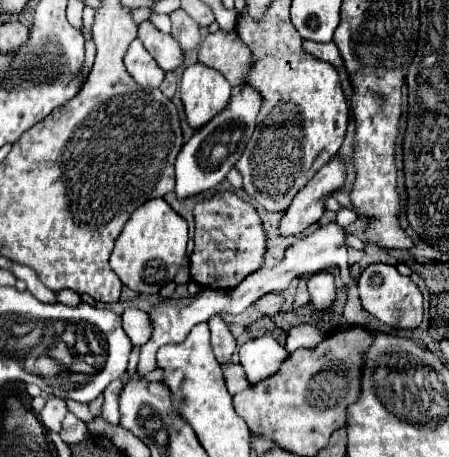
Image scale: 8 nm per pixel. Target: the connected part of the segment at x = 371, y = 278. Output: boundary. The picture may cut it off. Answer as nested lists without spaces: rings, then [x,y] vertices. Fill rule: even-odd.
[[[371,264],[361,272],[361,276],[359,276],[359,298],[361,298],[363,308],[371,316],[375,316],[381,324],[385,324],[393,330],[407,332],[407,330],[413,330],[421,324],[421,318],[423,318],[421,292],[411,278],[401,276],[397,272],[397,268],[391,264]]]

